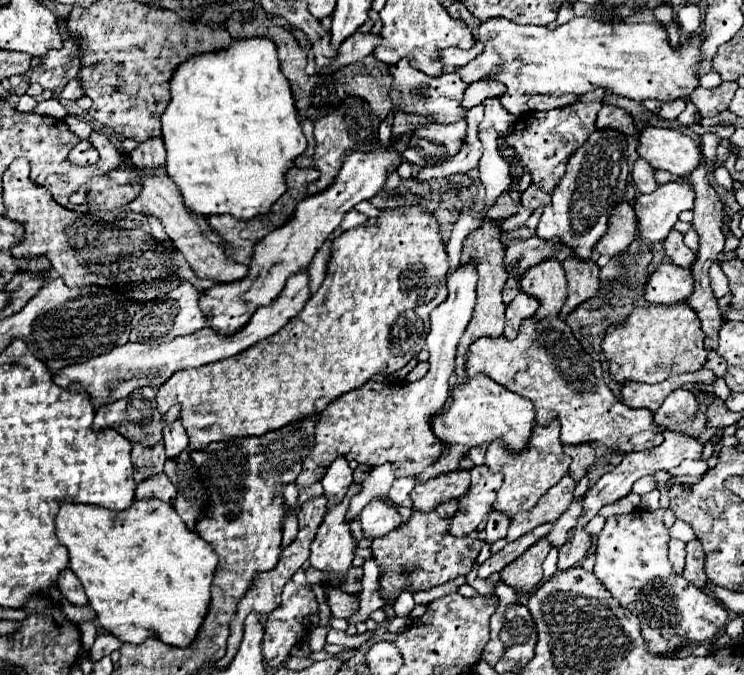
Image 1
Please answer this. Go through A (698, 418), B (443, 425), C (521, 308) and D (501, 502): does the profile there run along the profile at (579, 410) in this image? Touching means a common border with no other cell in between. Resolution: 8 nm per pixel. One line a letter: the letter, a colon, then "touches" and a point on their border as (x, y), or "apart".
A: touches (655, 421)
B: touches (509, 391)
C: touches (518, 328)
D: touches (550, 423)

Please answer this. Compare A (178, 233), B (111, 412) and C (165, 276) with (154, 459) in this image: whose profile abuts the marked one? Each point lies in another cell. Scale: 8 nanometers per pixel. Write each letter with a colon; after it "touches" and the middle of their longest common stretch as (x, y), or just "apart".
A: apart
B: touches (147, 445)
C: apart

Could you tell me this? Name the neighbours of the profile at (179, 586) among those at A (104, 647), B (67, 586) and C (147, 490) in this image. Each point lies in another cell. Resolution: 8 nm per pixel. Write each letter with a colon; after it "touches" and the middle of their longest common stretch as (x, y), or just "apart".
A: touches (116, 636)
B: touches (80, 582)
C: touches (155, 497)

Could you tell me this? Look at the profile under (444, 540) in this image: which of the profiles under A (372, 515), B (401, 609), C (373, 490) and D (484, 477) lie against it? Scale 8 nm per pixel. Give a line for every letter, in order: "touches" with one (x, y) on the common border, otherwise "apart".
A: touches (388, 533)
B: touches (402, 591)
C: apart
D: touches (448, 524)

